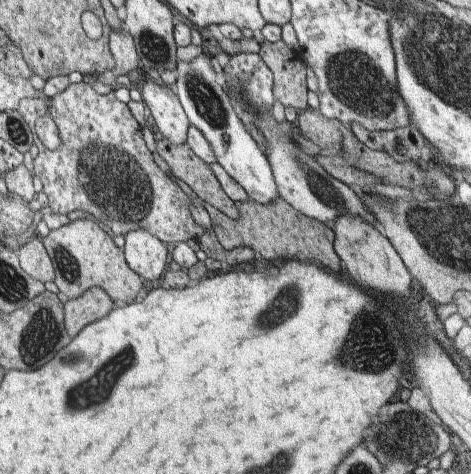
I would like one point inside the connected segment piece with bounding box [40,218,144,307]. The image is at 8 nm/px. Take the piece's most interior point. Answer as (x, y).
(84, 256)

